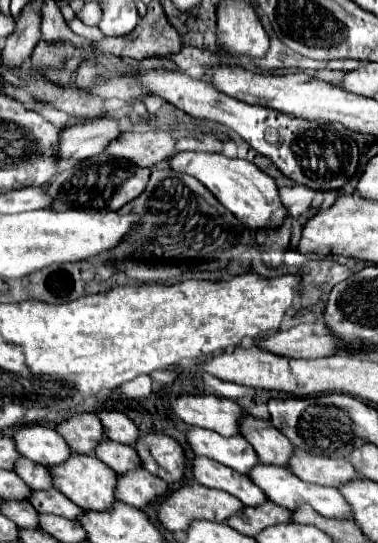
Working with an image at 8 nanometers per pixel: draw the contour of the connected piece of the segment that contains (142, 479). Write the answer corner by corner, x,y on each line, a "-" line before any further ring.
145,469
119,475
115,497
131,507
143,509
165,495
169,495
169,485

